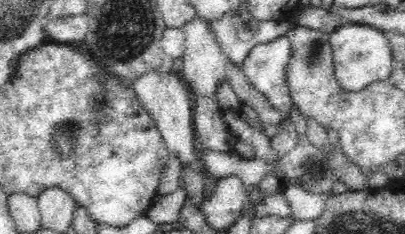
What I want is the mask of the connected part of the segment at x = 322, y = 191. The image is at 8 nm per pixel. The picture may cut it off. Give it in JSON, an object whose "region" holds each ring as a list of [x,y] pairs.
{"region":[[[300,133],[298,145],[292,151],[284,153],[282,159],[276,163],[276,167],[284,171],[284,175],[290,179],[292,185],[298,185],[314,195],[328,195],[336,181],[346,183],[350,191],[370,191],[370,177],[362,171],[358,163],[348,159],[348,155],[340,147],[334,147],[334,149],[314,147],[304,133]]]}

